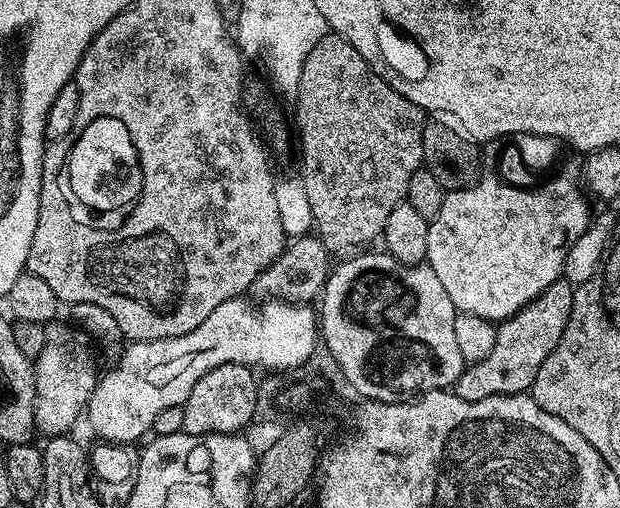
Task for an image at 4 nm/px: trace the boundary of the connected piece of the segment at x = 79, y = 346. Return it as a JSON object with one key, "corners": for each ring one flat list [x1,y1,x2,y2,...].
{"corners":[[62,322,45,324,46,344,32,367,36,377,34,429,42,437,73,432,74,422,83,418,90,394,100,378,100,370,94,364,94,355,90,352,91,344,87,336,77,326,69,327]]}

